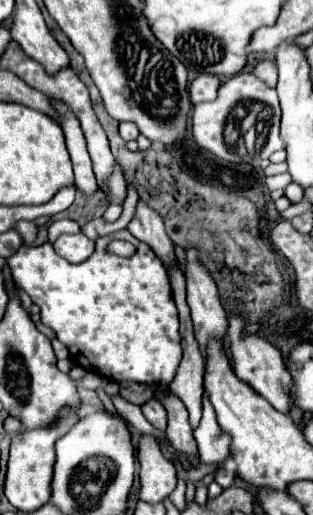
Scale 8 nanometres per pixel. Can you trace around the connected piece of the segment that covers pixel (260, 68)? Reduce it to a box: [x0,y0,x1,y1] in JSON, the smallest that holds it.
[251,61,277,87]

